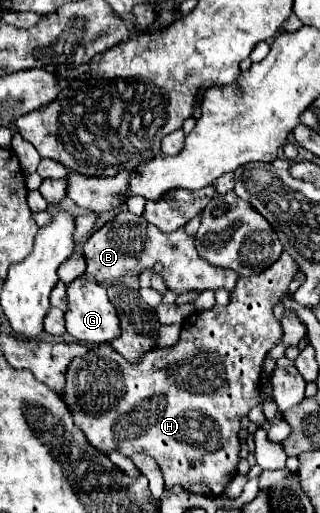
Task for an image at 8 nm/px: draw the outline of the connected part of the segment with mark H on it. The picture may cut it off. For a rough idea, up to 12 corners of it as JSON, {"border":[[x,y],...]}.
{"border":[[284,251],[136,365],[106,343],[60,397],[88,443],[222,495],[258,405]]}

